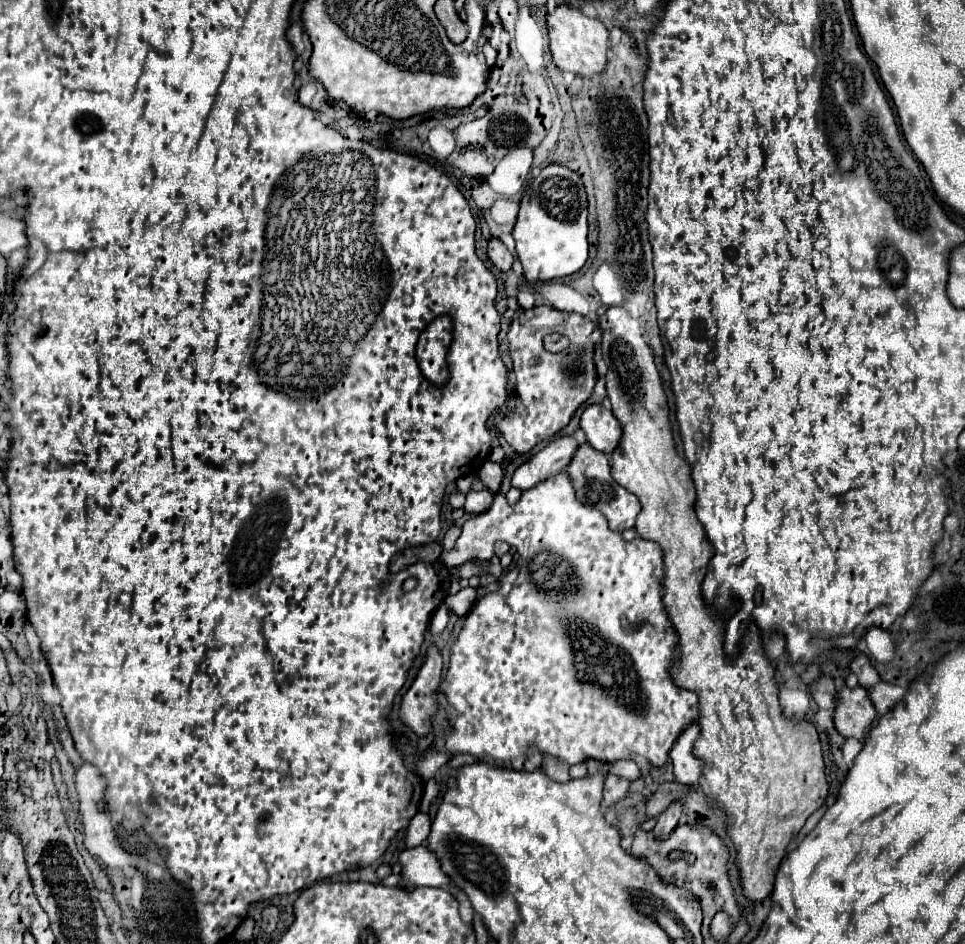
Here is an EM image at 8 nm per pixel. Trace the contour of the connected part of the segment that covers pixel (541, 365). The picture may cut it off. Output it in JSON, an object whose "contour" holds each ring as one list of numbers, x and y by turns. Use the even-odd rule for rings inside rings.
{"contour":[[524,309,519,310,509,326,509,352,517,380,515,390,521,398,521,406,509,412,497,424,499,434,517,452,531,450,539,442,549,440,551,436,561,432,573,418,575,410,591,398,593,386,597,382,597,370,593,364,595,344,589,338,595,328,591,320,573,314,573,318,569,318,567,324,555,328,533,328,525,320,523,312],[557,332,569,338,569,346,557,354,551,354,543,348,543,336]]}

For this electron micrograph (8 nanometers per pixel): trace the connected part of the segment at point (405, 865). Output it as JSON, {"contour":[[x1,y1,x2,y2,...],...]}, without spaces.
{"contour":[[417,846,401,852,401,876,399,886,415,888,418,886,441,888,449,882,442,871,439,860,427,846]]}

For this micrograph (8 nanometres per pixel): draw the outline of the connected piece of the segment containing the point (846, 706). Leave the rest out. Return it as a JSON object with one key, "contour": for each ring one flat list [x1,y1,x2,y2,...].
{"contour":[[843,686,837,690,835,728,839,734,843,734,845,738,853,736,857,740,863,740,873,720,875,720,875,708,865,688]]}

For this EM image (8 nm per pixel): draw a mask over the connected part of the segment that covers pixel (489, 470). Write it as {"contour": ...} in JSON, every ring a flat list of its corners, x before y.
{"contour":[[485,462,481,468,479,468,479,478,483,480,485,488,489,488,493,494,499,490,499,484,503,480,503,468,501,464,493,464,493,462]]}

